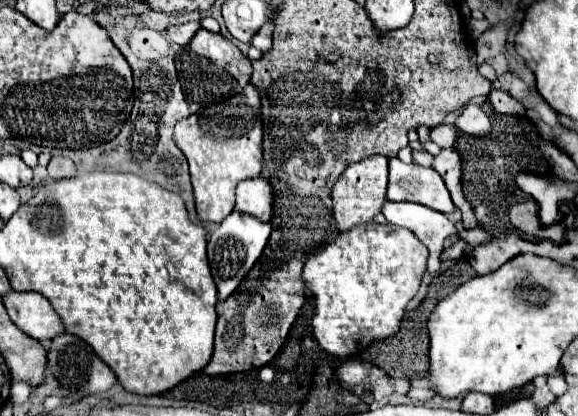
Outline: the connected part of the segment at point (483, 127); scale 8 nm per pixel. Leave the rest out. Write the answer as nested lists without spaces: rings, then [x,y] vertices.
[[[466,106],[464,112],[456,118],[456,126],[474,138],[482,138],[490,132],[490,118],[480,106]]]

